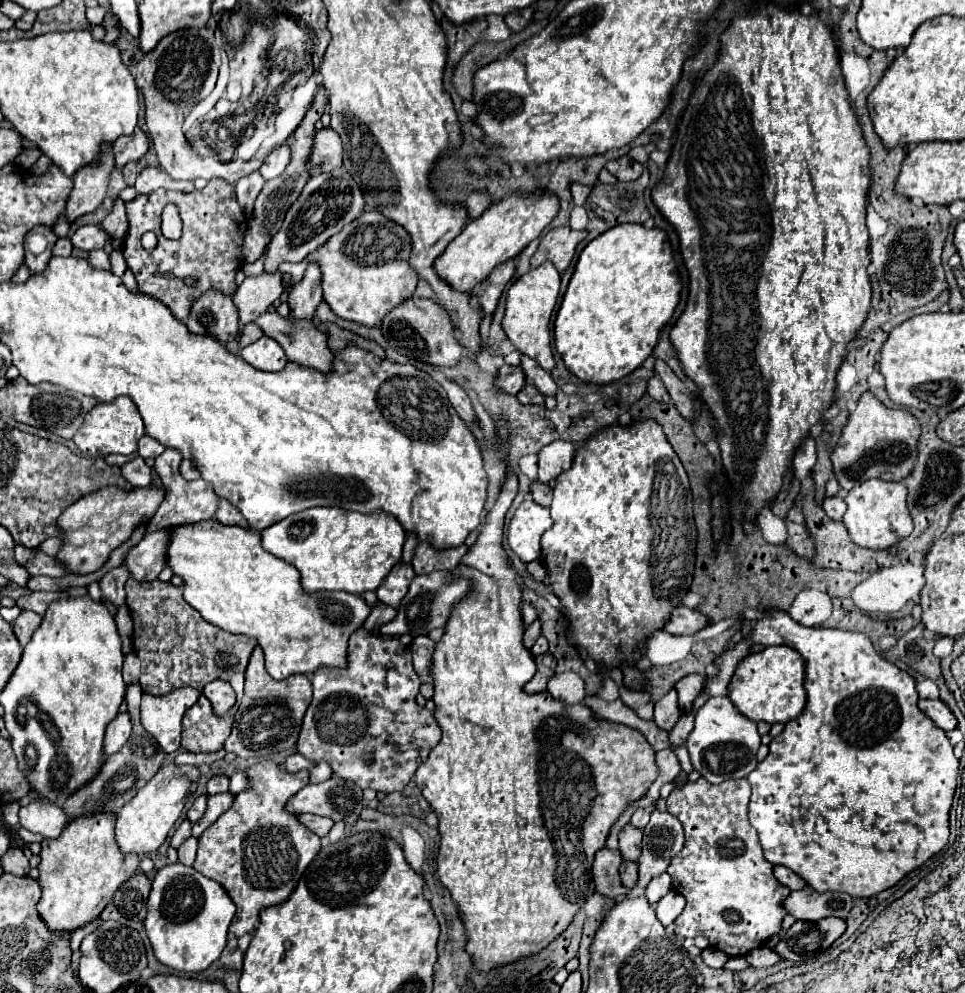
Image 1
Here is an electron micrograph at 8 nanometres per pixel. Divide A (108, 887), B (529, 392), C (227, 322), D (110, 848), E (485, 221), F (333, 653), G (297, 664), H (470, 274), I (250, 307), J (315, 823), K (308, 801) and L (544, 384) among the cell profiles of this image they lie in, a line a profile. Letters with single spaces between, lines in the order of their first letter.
A D
B
C
E H
F G
I
J
K
L

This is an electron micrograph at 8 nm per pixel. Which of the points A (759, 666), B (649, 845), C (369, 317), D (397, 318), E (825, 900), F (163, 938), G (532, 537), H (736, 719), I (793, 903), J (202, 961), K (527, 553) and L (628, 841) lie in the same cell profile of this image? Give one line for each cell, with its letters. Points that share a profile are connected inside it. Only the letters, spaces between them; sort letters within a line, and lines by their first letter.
A
B
C
D
E I
F J
G K
H
L

